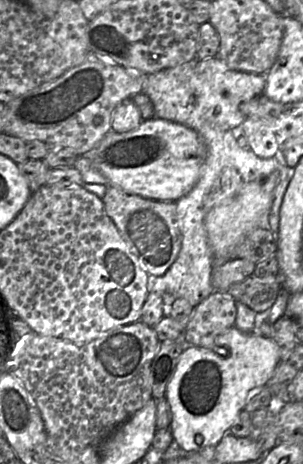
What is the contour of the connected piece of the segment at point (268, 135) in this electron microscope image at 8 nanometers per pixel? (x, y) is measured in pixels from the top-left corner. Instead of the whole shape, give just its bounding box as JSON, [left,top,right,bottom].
[242,118,280,158]

